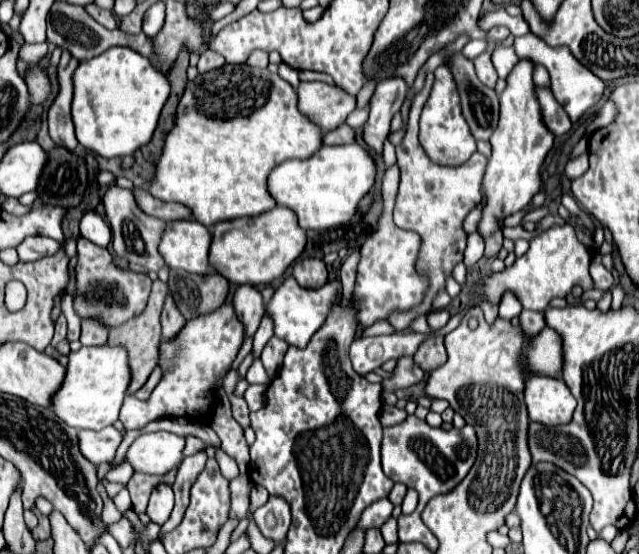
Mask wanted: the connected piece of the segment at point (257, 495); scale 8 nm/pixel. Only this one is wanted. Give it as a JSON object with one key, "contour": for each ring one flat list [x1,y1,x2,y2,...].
{"contour":[[253,486,251,488,251,508,257,510,259,506,263,506,269,498,269,492,263,486]]}

